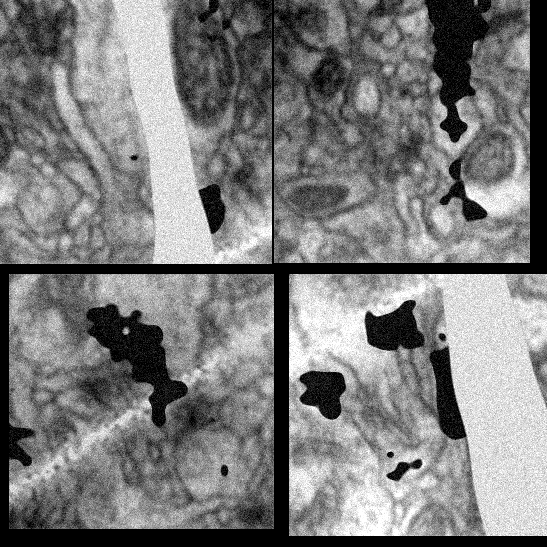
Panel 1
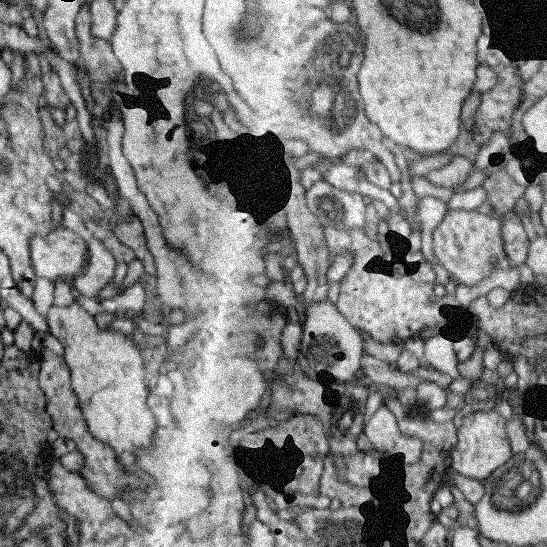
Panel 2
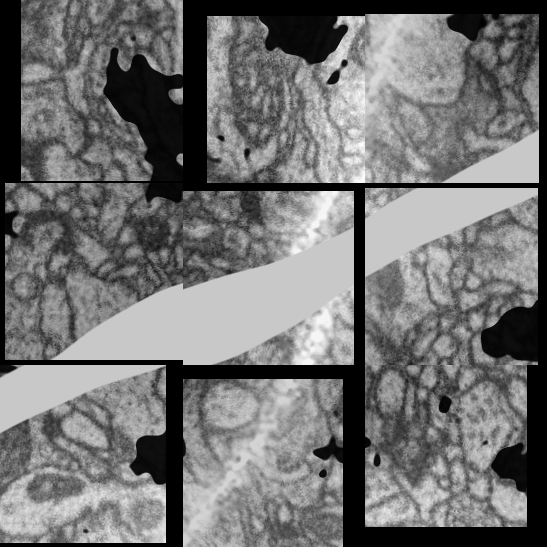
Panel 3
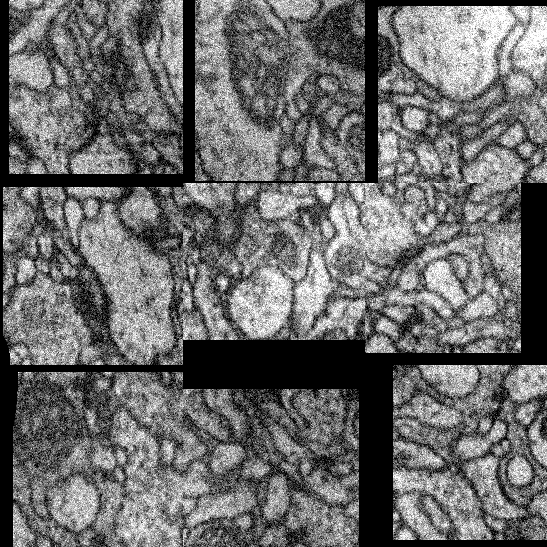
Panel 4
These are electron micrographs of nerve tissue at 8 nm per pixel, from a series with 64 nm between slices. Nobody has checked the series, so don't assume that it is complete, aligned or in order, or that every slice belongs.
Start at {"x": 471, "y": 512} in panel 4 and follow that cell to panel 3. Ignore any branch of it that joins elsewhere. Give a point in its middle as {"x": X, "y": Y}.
{"x": 396, "y": 511}

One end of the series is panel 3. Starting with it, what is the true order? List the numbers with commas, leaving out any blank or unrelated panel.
3, 1, 2, 4

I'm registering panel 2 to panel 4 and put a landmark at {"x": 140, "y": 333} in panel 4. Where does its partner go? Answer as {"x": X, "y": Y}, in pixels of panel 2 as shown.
{"x": 109, "y": 412}

